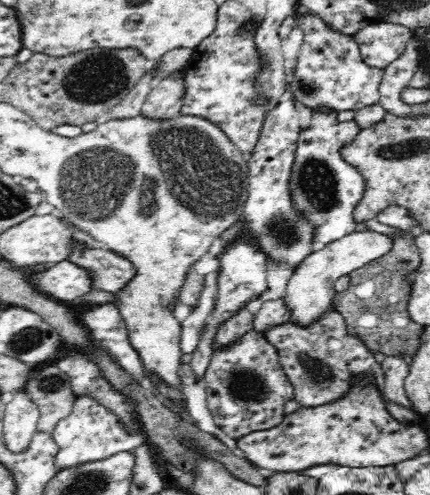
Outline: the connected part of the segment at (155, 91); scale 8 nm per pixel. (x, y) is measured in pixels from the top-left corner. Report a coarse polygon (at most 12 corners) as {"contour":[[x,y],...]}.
{"contour":[[183,70],[158,79],[140,115],[174,118],[182,112]]}

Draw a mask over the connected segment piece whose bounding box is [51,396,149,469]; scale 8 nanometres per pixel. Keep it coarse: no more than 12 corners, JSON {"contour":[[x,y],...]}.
{"contour":[[78,397],[51,434],[58,469],[132,453],[149,437]]}

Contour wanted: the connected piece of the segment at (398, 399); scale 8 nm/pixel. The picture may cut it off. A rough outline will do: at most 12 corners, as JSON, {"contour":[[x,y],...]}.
{"contour":[[397,356],[381,362],[386,398],[411,407],[406,389],[408,363]]}

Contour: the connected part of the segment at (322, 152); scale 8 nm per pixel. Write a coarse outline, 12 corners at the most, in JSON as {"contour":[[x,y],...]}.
{"contour":[[314,111],[299,132],[293,207],[313,242],[356,230],[366,182],[340,150],[361,131]]}

